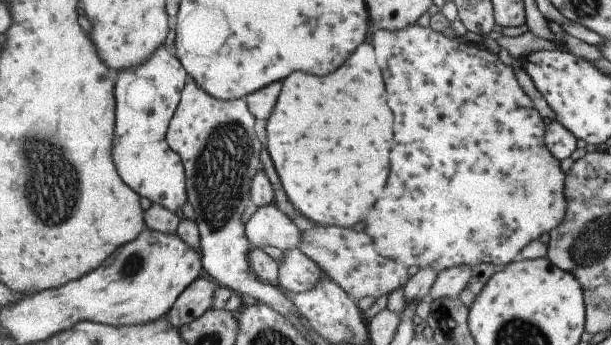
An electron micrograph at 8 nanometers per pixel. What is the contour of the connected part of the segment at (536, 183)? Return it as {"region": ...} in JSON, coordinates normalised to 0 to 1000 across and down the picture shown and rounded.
{"region":[[[681,67],[666,72],[653,87],[627,87],[614,81],[609,93],[607,130],[619,194],[625,200],[625,223],[632,241],[635,310],[645,333],[645,397],[638,432],[638,507],[628,536],[622,583],[615,583],[599,635],[592,641],[592,670],[609,693],[612,728],[638,757],[646,757],[658,771],[681,771],[686,780],[710,780],[723,786],[735,774],[766,768],[782,774],[789,762],[809,768],[812,780],[825,774],[830,762],[841,759],[853,739],[854,722],[867,699],[881,696],[887,675],[900,670],[917,652],[926,617],[926,571],[923,571],[923,499],[917,490],[917,467],[900,449],[890,414],[892,362],[887,339],[874,313],[869,287],[848,246],[846,229],[835,188],[827,188],[812,157],[804,154],[794,133],[769,125],[756,107],[732,110],[720,90],[710,90],[704,75],[691,78]]]}

